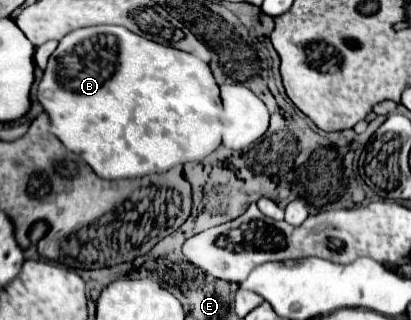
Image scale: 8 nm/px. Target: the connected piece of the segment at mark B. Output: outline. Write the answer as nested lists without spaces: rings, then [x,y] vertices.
[[[100,25],[100,27],[84,27],[68,33],[52,53],[48,67],[44,71],[44,77],[38,87],[38,101],[50,115],[50,129],[52,133],[76,155],[80,155],[85,163],[88,163],[94,173],[102,179],[128,179],[128,177],[144,177],[150,173],[164,173],[172,169],[174,165],[182,165],[188,161],[202,161],[208,157],[218,145],[222,143],[222,133],[220,133],[220,113],[222,113],[222,101],[220,101],[220,89],[218,83],[212,75],[210,61],[202,61],[196,55],[190,55],[186,51],[178,51],[174,47],[166,47],[160,43],[154,43],[146,37],[134,35],[132,31],[118,27],[118,25]]]

